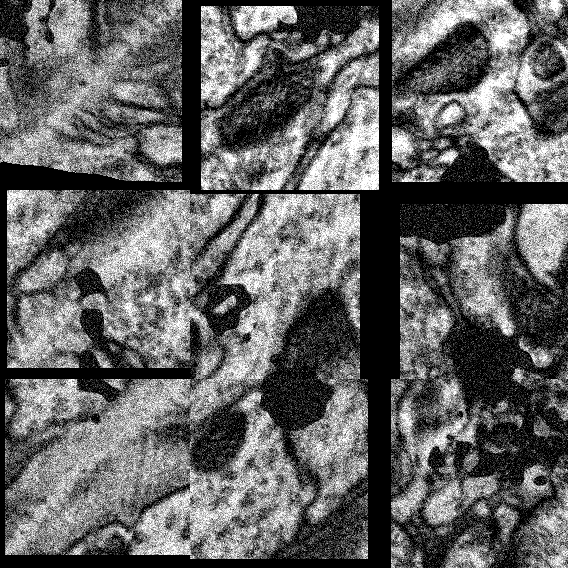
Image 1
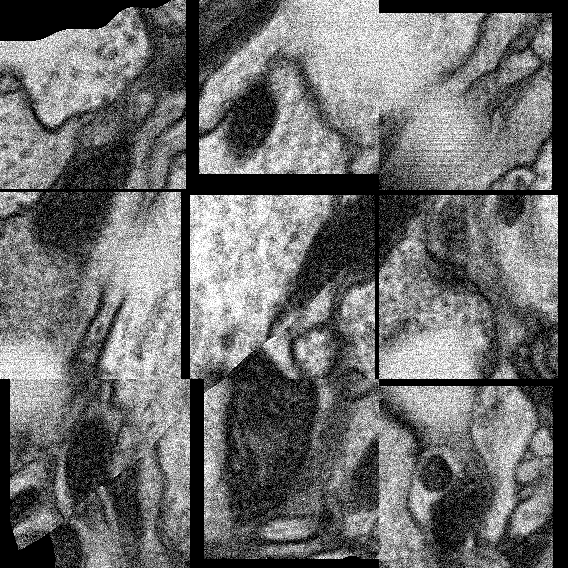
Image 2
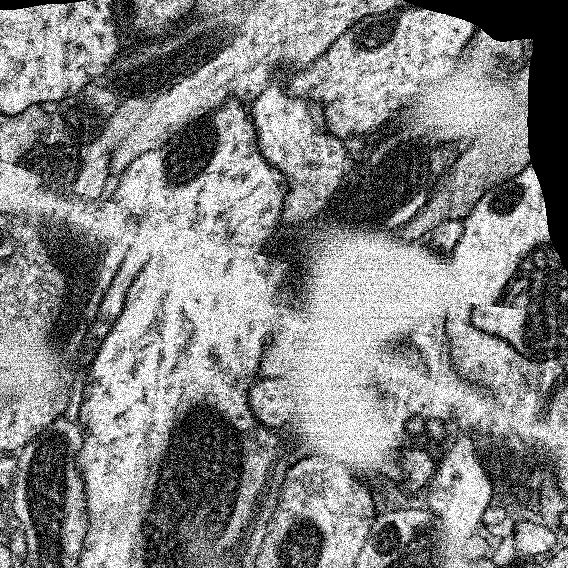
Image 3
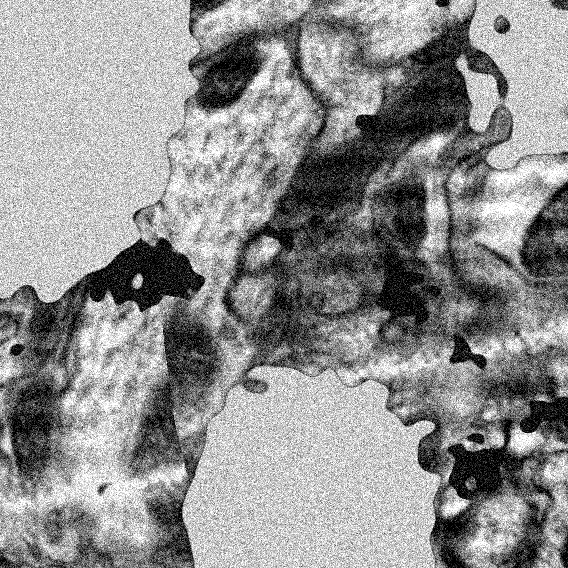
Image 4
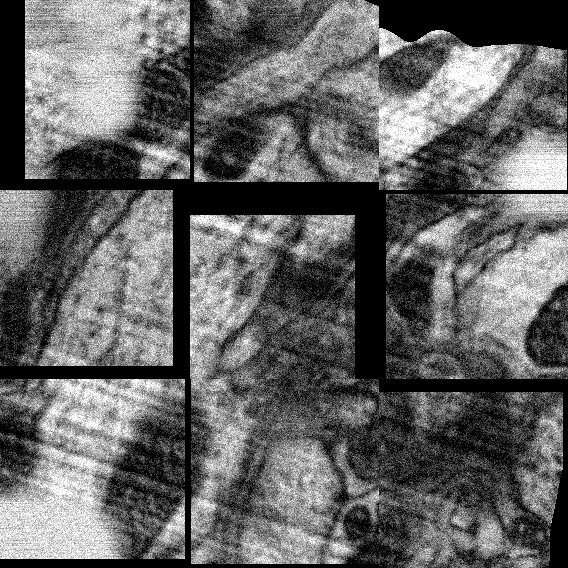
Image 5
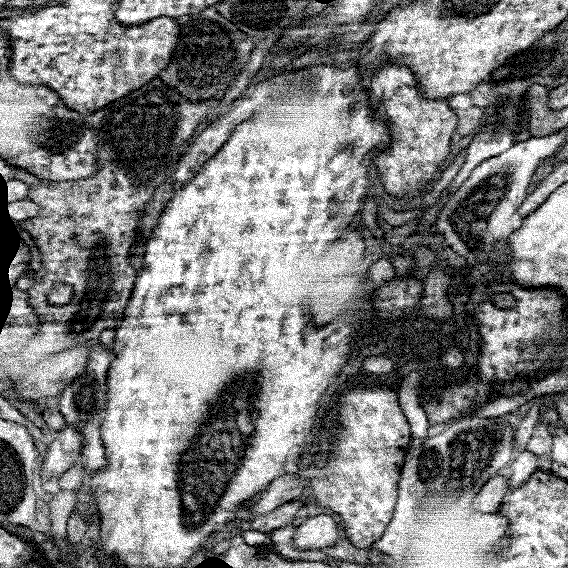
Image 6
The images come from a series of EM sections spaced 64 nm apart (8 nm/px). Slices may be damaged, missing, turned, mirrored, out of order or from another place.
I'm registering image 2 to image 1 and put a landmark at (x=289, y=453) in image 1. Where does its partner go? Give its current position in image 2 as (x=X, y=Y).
(x=326, y=111)

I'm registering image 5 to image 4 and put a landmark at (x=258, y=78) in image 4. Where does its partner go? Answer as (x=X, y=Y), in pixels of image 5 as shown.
(x=266, y=150)

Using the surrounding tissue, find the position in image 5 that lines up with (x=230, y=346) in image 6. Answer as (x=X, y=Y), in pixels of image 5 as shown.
(x=154, y=400)

